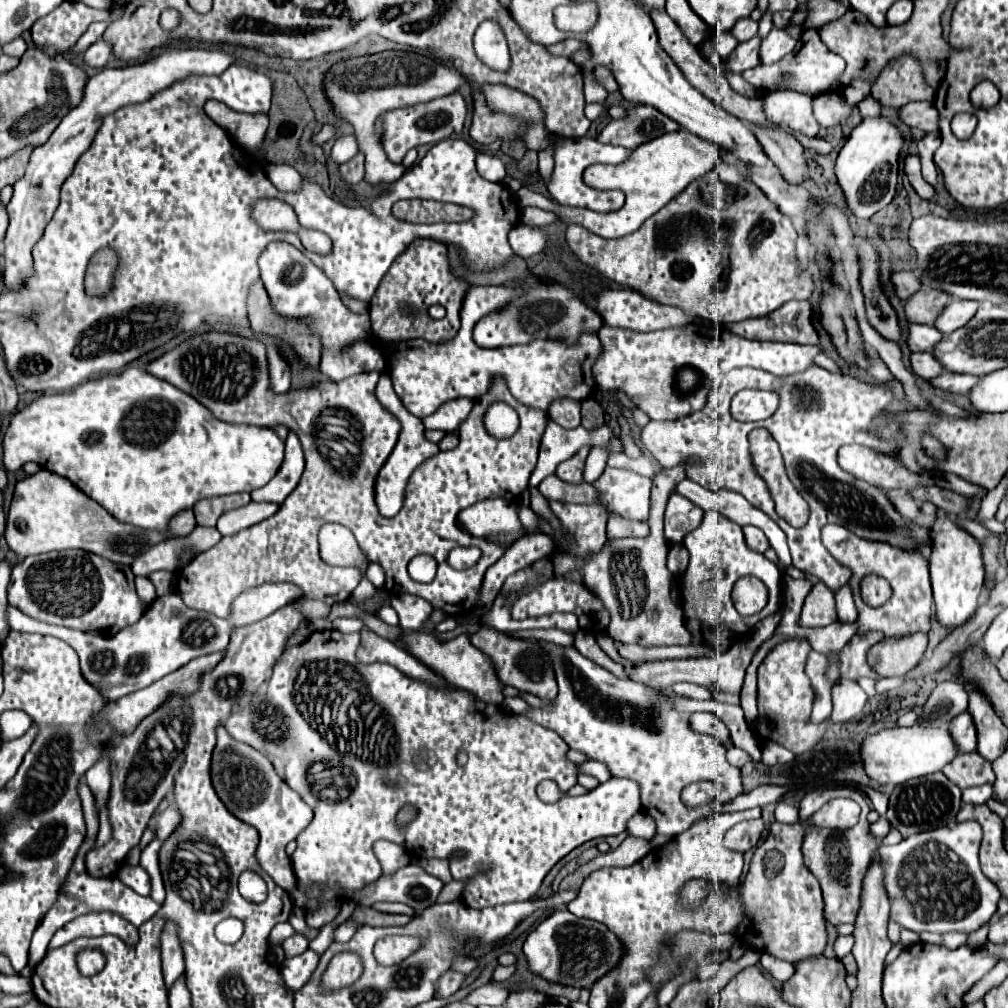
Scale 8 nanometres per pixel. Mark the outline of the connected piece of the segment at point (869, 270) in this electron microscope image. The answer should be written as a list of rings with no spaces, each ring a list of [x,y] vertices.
[[[856,237],[856,247],[860,253],[860,261],[862,261],[860,283],[862,283],[868,321],[886,339],[898,341],[900,339],[900,327],[898,327],[896,311],[888,303],[888,299],[886,299],[886,295],[878,283],[878,255],[866,239]]]

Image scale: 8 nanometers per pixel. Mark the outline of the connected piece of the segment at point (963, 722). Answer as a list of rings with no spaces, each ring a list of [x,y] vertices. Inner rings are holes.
[[[962,713],[950,721],[950,737],[956,743],[958,753],[970,753],[976,751],[976,727],[968,713]]]

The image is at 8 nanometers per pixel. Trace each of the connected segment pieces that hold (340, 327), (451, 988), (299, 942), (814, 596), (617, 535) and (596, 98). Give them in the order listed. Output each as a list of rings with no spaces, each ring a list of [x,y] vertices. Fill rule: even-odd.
[[[274,241],[260,253],[258,267],[260,267],[260,277],[266,285],[266,291],[272,299],[274,309],[280,315],[310,319],[312,329],[322,335],[322,347],[344,349],[352,341],[372,339],[368,315],[366,313],[356,315],[356,313],[348,311],[342,305],[342,301],[334,289],[334,283],[324,275],[324,271],[320,267],[316,267],[308,257],[304,257],[304,253],[300,253],[300,249],[292,247],[290,243],[284,243],[284,241]]]
[[[446,971],[446,973],[438,979],[438,985],[436,985],[436,989],[440,991],[440,997],[448,999],[450,995],[454,995],[454,993],[460,989],[460,985],[462,985],[464,979],[466,979],[466,975],[460,973],[460,971]]]
[[[296,933],[296,935],[292,935],[290,939],[286,939],[282,943],[282,949],[288,951],[288,957],[294,957],[294,955],[300,955],[300,953],[304,953],[308,949],[308,941],[306,941],[306,937]]]
[[[816,583],[810,595],[804,601],[802,613],[800,613],[800,627],[826,627],[834,623],[836,611],[834,611],[834,593],[824,587],[824,583]]]
[[[616,515],[608,519],[608,539],[624,539],[624,537],[648,537],[648,523],[642,521],[624,521]]]
[[[584,73],[584,93],[586,93],[586,103],[602,103],[608,95],[606,89],[594,81],[592,73]]]

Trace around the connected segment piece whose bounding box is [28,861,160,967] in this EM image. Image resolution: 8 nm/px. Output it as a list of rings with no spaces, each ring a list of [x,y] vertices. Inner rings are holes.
[[[76,861],[70,869],[70,873],[66,875],[64,879],[64,889],[60,885],[60,891],[58,891],[58,899],[56,903],[52,905],[52,909],[44,915],[44,919],[40,921],[38,929],[34,931],[32,935],[32,943],[29,948],[29,960],[30,967],[36,967],[40,962],[40,959],[46,955],[46,949],[48,949],[48,943],[52,939],[52,935],[68,921],[80,917],[80,915],[86,915],[86,913],[92,913],[92,911],[110,911],[110,913],[116,913],[120,915],[122,919],[126,919],[128,923],[132,923],[134,927],[142,925],[144,921],[152,918],[156,915],[156,911],[160,909],[160,905],[156,901],[152,901],[150,897],[142,897],[138,893],[134,893],[132,889],[128,889],[118,877],[110,877],[110,879],[94,879],[94,877],[88,877],[86,873],[80,873],[80,863]]]

